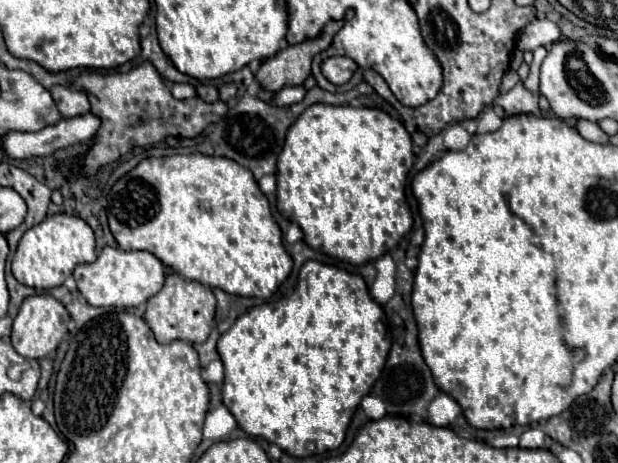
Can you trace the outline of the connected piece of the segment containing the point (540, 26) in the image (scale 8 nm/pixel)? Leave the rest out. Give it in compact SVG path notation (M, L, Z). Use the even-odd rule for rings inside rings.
M538 17L522 29L522 33L518 37L518 49L520 51L534 51L536 47L550 47L560 37L562 37L560 29L552 21Z

